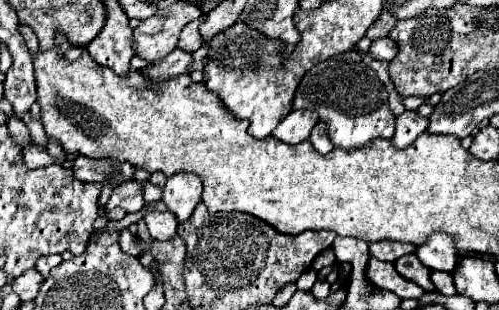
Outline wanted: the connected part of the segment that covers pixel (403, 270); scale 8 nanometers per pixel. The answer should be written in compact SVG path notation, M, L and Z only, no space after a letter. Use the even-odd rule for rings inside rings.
M409 253L409 255L403 255L401 259L397 259L395 263L397 271L405 277L405 279L411 279L415 281L419 287L423 287L425 291L435 291L433 287L433 281L431 281L431 271L429 267L425 267L415 253Z

